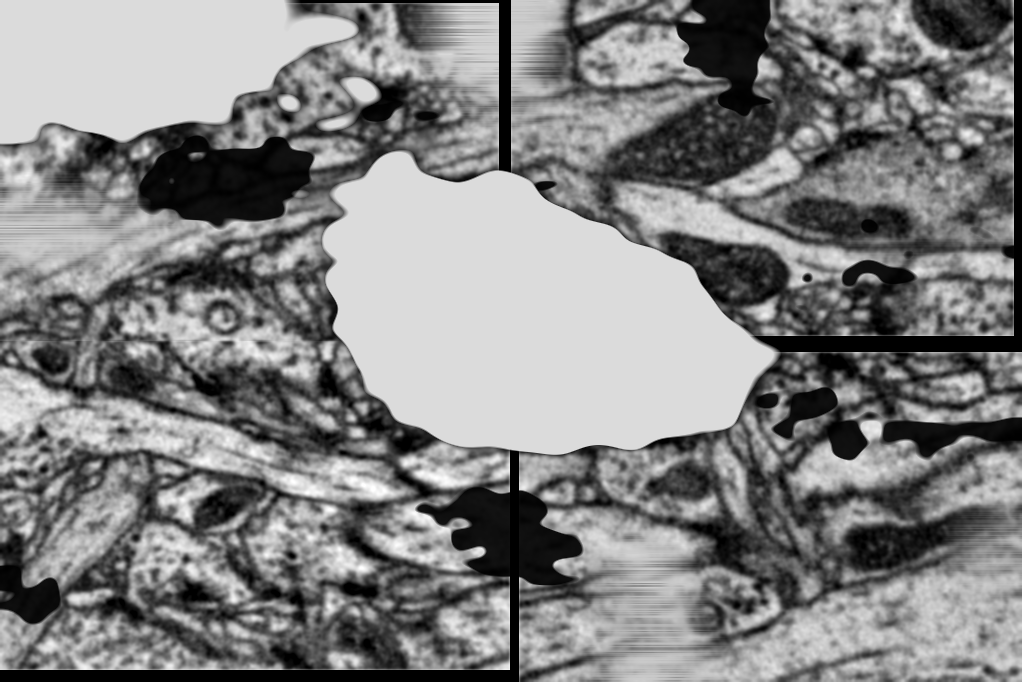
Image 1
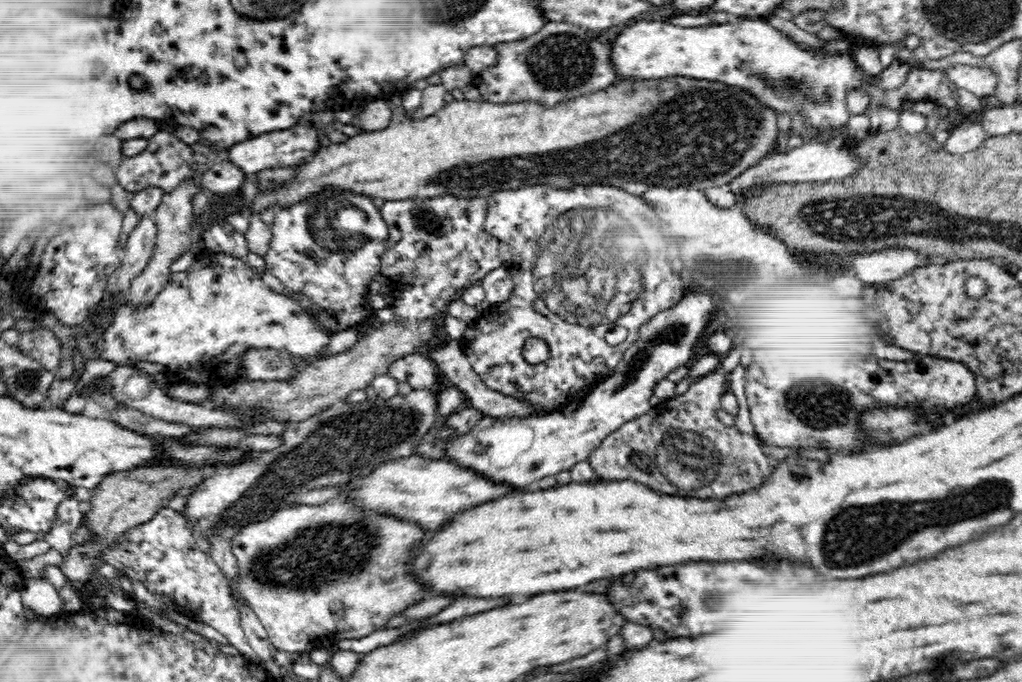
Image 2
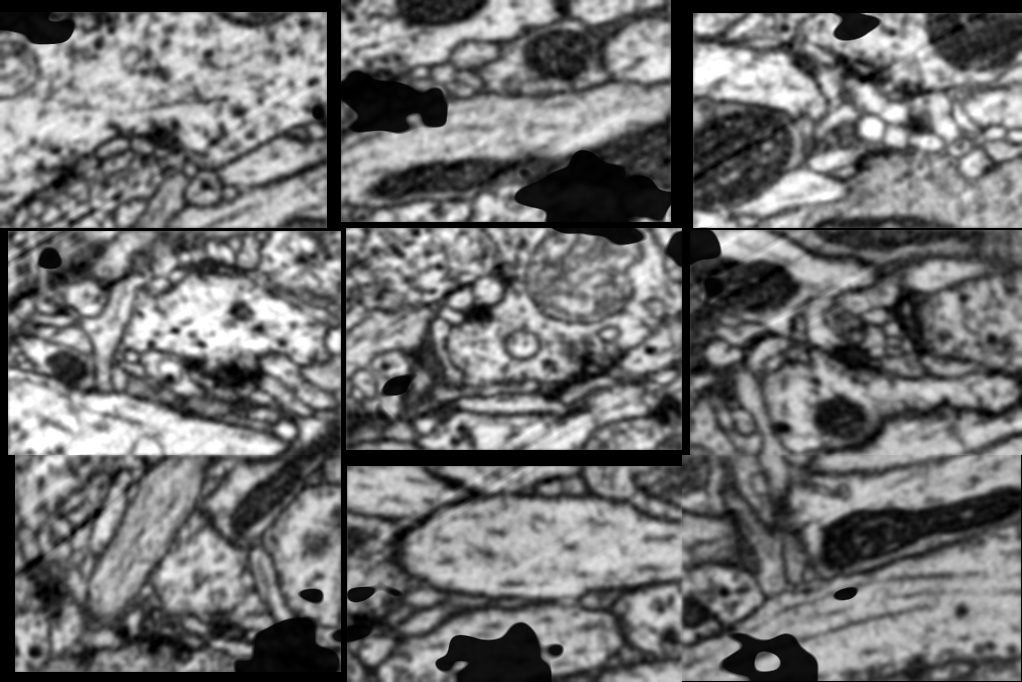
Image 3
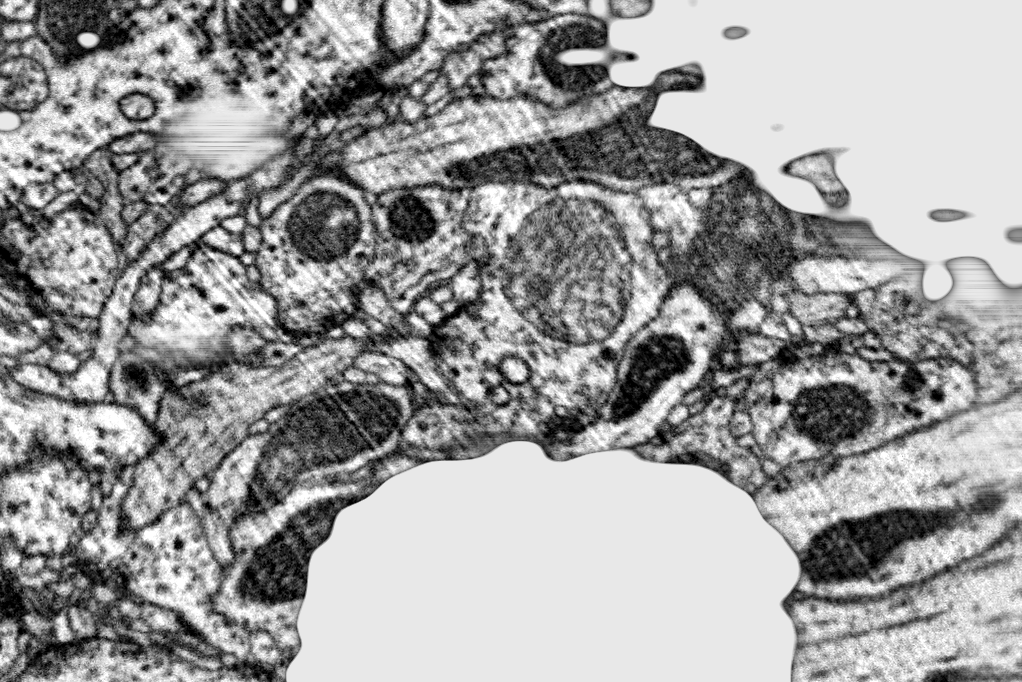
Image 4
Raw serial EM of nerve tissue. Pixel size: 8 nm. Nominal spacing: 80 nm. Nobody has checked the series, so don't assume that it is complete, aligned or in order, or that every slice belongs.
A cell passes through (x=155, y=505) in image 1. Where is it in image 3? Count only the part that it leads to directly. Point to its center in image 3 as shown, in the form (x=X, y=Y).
(x=248, y=501)

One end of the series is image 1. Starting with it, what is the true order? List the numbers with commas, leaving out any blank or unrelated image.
1, 3, 2, 4

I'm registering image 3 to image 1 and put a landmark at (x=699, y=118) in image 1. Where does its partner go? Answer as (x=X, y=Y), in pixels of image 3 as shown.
(x=731, y=139)

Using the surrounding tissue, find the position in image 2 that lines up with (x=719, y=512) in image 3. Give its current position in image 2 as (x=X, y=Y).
(x=729, y=503)

